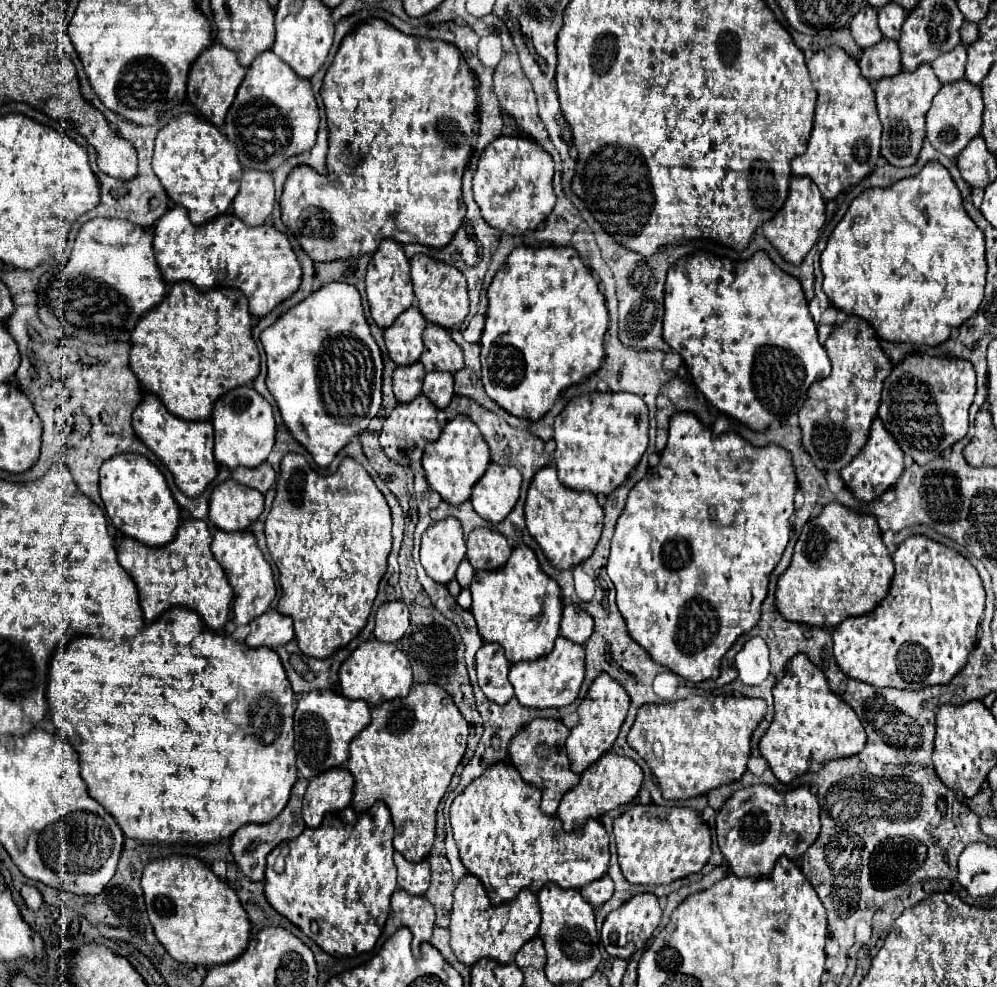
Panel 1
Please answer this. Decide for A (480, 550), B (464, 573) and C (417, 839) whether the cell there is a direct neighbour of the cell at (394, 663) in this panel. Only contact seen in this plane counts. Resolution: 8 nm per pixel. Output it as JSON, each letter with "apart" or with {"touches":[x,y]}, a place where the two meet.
{"A":"apart","B":"apart","C":{"touches":[394,698]}}

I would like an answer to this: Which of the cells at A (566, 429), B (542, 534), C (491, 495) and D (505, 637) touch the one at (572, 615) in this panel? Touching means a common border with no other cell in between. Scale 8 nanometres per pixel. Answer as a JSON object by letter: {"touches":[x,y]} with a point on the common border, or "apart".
{"A":"apart","B":"apart","C":"apart","D":{"touches":[560,618]}}

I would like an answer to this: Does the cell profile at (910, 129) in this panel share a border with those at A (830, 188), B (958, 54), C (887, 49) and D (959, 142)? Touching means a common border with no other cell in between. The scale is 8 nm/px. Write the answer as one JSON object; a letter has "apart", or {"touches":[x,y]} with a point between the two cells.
{"A":{"touches":[879,119]},"B":{"touches":[935,73]},"C":{"touches":[887,76]},"D":{"touches":[928,110]}}

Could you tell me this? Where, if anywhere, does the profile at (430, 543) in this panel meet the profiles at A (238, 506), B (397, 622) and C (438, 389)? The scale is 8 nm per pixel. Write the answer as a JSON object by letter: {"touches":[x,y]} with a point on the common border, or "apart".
{"A":"apart","B":"apart","C":"apart"}

